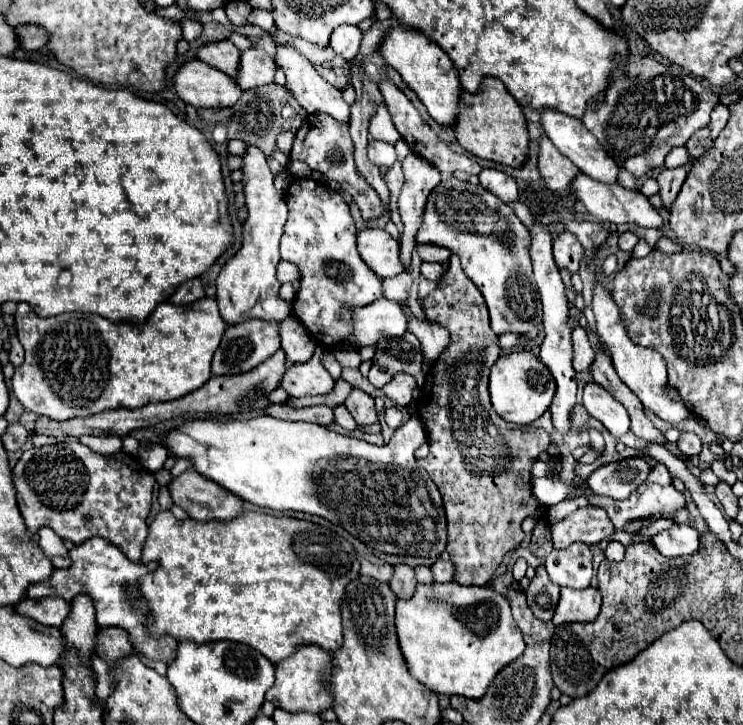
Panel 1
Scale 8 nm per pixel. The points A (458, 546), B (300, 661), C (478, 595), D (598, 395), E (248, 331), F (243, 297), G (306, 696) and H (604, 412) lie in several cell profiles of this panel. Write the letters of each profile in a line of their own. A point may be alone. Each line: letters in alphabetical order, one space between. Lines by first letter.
A
B G
C
D H
E
F

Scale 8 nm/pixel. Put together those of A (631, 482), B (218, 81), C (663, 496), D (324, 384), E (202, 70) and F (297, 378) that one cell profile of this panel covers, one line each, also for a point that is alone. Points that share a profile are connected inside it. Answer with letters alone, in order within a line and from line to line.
A
B E
C
D F

